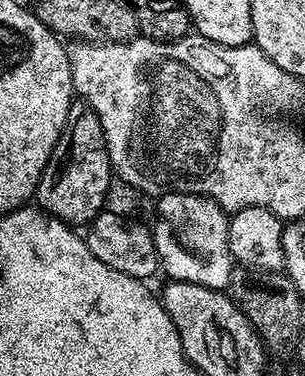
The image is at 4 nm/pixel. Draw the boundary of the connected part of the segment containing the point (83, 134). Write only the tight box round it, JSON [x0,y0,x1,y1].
[37,98,112,224]

